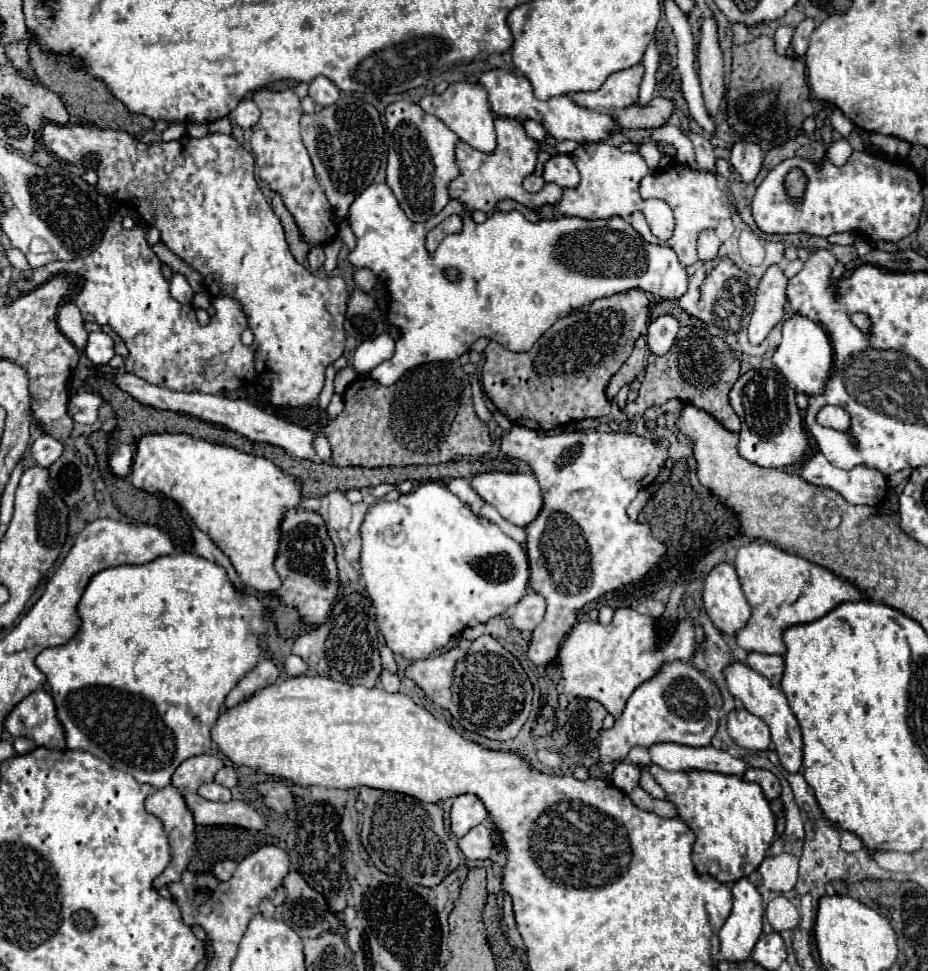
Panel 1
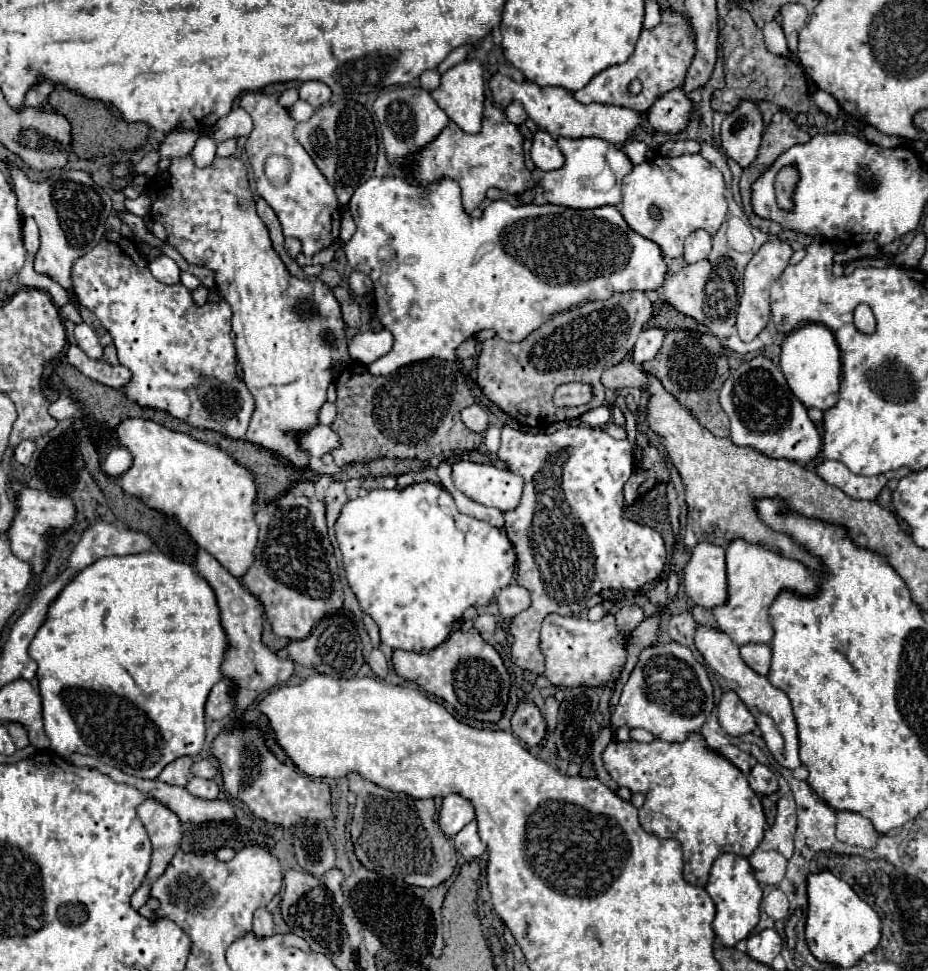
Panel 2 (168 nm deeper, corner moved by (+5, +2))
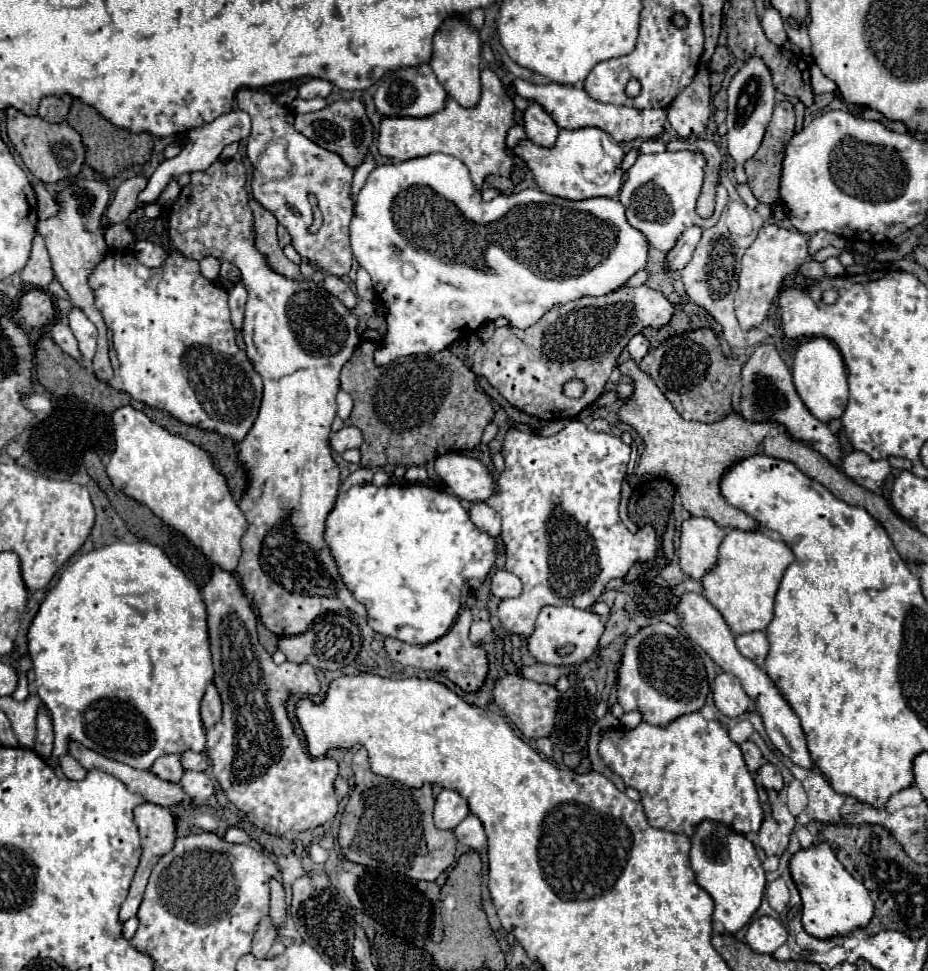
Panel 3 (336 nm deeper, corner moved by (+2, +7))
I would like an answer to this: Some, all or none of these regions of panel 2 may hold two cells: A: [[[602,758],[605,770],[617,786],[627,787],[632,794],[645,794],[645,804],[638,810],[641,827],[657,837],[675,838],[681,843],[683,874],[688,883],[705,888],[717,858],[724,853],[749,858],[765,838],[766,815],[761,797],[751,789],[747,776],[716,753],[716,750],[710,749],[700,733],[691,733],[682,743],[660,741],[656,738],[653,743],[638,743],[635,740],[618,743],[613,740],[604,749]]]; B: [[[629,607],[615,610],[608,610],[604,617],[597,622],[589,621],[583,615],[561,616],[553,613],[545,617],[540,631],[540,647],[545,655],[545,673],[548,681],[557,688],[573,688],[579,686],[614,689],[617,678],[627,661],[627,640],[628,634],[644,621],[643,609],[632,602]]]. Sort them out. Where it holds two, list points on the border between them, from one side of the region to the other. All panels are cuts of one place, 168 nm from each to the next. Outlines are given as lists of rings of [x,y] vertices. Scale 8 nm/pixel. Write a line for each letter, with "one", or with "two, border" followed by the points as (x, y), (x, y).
A: one
B: two, border (614, 612), (616, 626), (627, 634)

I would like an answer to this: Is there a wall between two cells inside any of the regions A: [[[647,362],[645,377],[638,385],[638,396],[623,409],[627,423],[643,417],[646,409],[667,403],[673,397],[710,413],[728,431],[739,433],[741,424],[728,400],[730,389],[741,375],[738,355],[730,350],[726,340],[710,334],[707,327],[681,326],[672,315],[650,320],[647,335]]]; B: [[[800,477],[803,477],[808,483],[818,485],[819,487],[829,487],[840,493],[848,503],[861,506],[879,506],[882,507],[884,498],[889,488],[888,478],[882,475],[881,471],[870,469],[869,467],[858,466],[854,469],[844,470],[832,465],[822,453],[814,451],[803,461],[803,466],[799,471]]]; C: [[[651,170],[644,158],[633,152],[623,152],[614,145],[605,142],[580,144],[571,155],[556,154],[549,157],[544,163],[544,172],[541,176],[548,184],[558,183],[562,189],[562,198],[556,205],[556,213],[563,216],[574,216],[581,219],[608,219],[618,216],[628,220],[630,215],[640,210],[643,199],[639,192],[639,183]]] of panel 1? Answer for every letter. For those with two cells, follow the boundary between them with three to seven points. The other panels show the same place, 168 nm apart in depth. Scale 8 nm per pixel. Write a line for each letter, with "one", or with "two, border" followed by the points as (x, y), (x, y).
A: two, border (681, 326), (676, 333), (671, 347), (664, 354), (649, 353)
B: one
C: two, border (569, 155), (578, 171), (579, 181), (573, 187), (564, 187), (562, 189)

